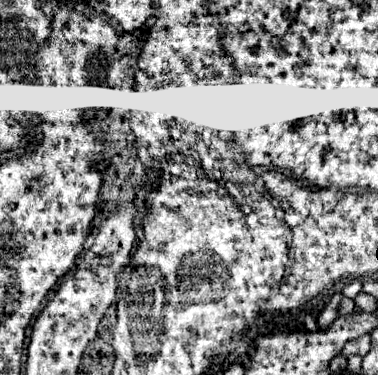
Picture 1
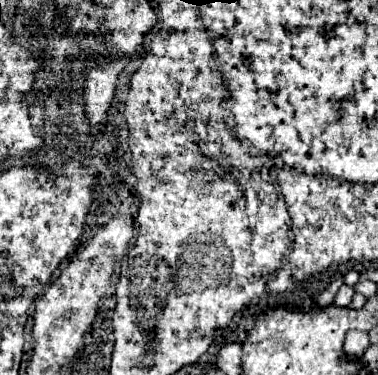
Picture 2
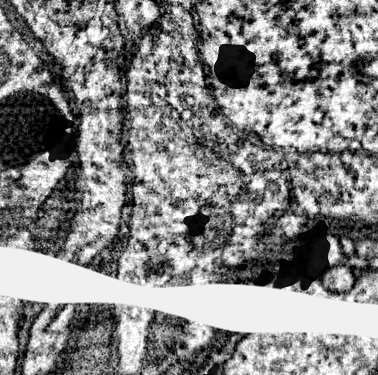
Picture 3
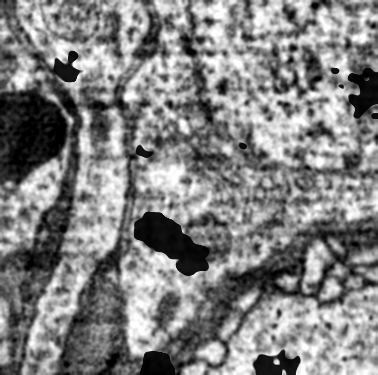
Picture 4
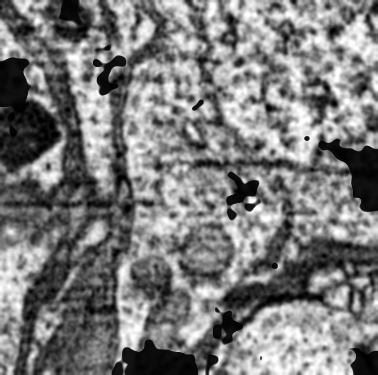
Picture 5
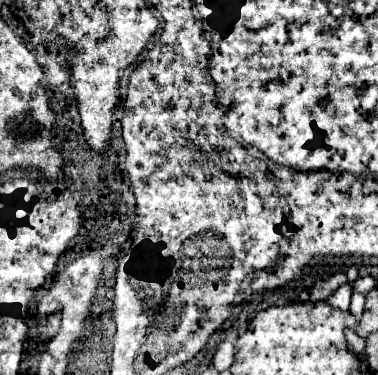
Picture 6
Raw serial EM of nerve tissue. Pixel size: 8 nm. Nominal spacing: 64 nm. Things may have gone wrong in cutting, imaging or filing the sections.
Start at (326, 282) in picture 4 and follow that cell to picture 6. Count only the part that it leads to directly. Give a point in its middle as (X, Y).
(341, 298)

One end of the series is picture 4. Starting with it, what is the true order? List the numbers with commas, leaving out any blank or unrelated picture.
4, 3, 5, 6, 2, 1

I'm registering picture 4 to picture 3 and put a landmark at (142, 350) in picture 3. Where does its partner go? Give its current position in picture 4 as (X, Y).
(144, 338)

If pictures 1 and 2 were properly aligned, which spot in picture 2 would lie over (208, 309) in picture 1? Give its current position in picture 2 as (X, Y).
(210, 295)

